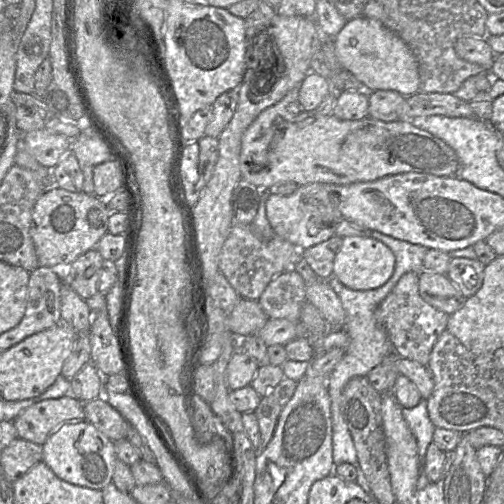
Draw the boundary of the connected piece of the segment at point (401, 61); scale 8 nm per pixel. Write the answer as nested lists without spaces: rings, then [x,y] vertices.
[[[364,15],[347,21],[333,38],[340,64],[365,87],[372,90],[393,90],[408,97],[419,91],[417,59],[409,46],[393,31],[376,19]]]

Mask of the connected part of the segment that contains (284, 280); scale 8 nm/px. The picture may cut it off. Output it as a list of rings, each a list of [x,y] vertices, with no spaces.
[[[288,269],[267,285],[258,303],[270,319],[285,318],[300,322],[300,312],[306,299],[306,286],[295,269]]]

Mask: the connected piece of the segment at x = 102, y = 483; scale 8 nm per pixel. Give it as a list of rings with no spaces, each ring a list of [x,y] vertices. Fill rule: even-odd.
[[[70,422],[57,427],[42,448],[42,462],[61,480],[94,490],[103,490],[112,483],[117,460],[114,442],[90,422]]]

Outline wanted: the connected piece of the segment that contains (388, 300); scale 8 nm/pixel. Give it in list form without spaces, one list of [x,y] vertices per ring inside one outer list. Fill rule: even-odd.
[[[405,273],[375,311],[378,324],[385,330],[394,352],[403,358],[427,366],[432,349],[447,327],[449,315],[435,309],[419,294],[419,274]]]

